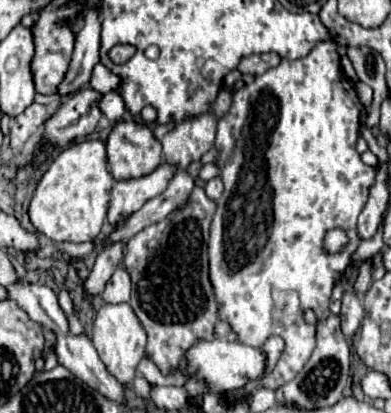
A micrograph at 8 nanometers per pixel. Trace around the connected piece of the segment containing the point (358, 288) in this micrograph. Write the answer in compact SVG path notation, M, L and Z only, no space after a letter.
M363 262L363 264L359 266L359 276L357 276L357 282L353 284L353 290L355 290L357 294L363 294L363 292L369 288L371 282L373 282L371 262Z

